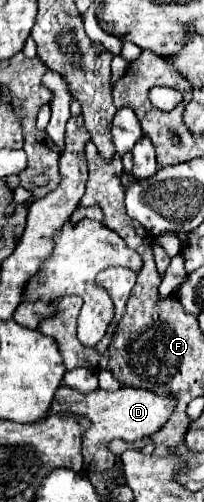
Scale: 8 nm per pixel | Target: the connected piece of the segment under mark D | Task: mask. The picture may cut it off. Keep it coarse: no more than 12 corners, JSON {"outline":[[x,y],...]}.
{"outline":[[62,385],[50,413],[84,413],[84,471],[114,467],[112,439],[142,441],[164,427],[176,397],[122,387]]}

